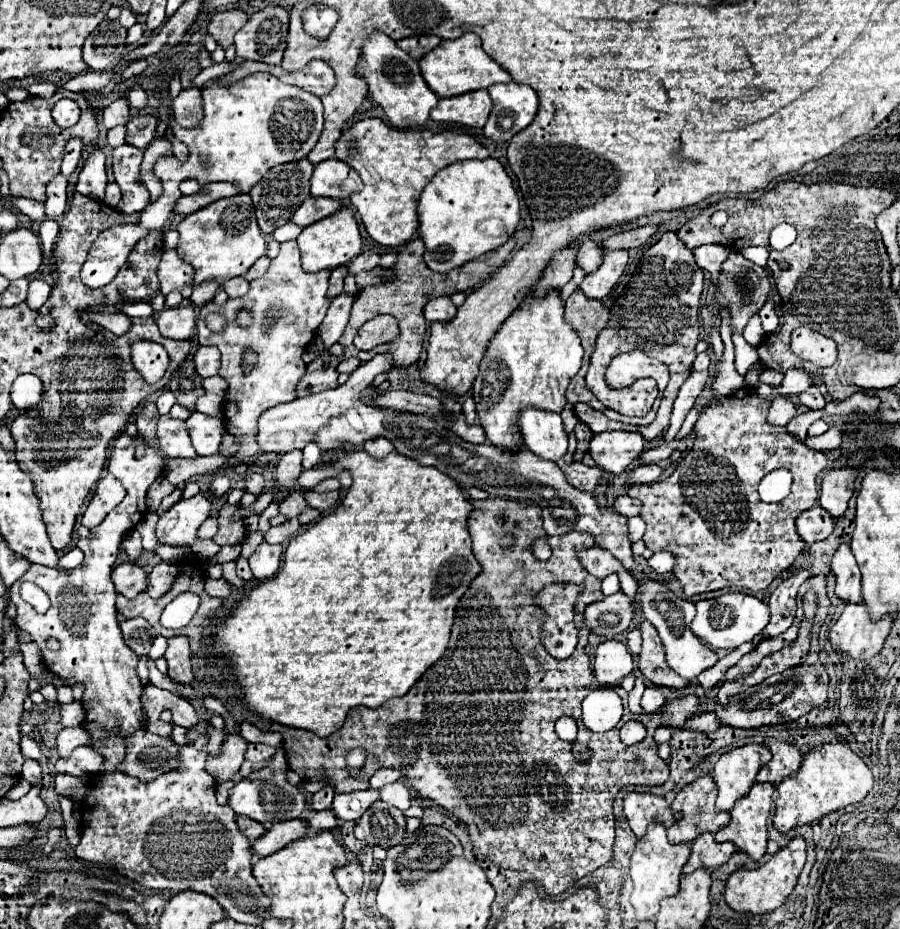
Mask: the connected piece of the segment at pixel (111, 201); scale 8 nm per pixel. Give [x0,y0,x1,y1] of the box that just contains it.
[104,183,122,207]

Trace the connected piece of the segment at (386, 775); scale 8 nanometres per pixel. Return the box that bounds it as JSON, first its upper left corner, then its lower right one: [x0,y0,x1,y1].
[370,769,400,789]

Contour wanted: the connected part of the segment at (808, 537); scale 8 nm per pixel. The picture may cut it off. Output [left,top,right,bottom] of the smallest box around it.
[796,505,834,545]

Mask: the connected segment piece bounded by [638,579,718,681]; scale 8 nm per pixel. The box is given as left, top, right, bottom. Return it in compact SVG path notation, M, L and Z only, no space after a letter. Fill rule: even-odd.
M644 579L640 581L640 607L644 617L656 627L662 645L664 645L664 653L666 653L666 663L668 667L678 673L680 677L692 681L696 679L704 669L712 667L718 657L712 649L706 647L706 643L702 639L698 639L692 629L690 629L690 621L694 619L694 603L680 599L676 593L670 593L668 585L664 581L652 581L652 579Z

